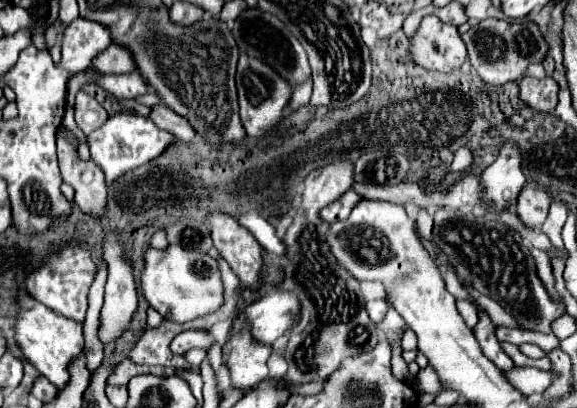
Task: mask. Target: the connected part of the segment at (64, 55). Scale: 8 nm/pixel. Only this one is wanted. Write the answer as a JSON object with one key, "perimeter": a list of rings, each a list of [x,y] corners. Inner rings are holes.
{"perimeter":[[[85,18],[71,22],[63,34],[61,44],[61,72],[73,76],[91,66],[93,56],[111,44],[111,34],[105,26]]]}

